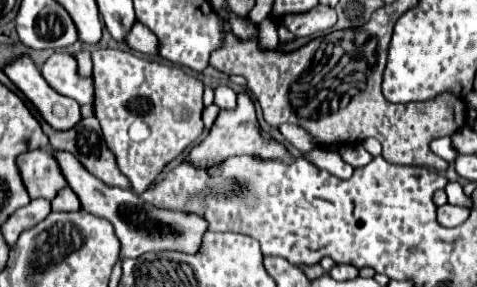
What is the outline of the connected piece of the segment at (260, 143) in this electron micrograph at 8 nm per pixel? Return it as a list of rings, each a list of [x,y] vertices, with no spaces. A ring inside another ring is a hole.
[[[243,90],[237,94],[237,106],[233,110],[219,112],[209,136],[199,146],[195,146],[191,150],[187,160],[191,160],[195,166],[209,168],[209,166],[219,164],[225,158],[237,156],[237,154],[257,154],[263,158],[285,158],[287,162],[291,160],[291,156],[287,154],[287,150],[279,142],[271,140],[269,136],[261,136],[261,130],[259,130],[259,124],[255,118],[255,102],[253,102],[249,90]]]

